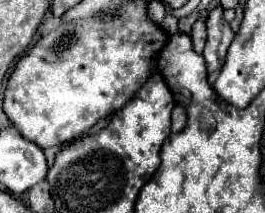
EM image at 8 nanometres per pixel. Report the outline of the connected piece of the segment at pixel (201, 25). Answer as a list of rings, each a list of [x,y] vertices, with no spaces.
[[[198,19],[198,21],[194,23],[190,37],[192,37],[192,43],[194,43],[196,53],[202,53],[204,45],[206,45],[206,21],[204,21],[204,19]]]

